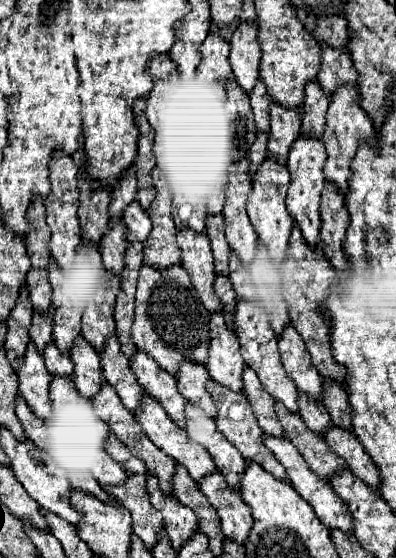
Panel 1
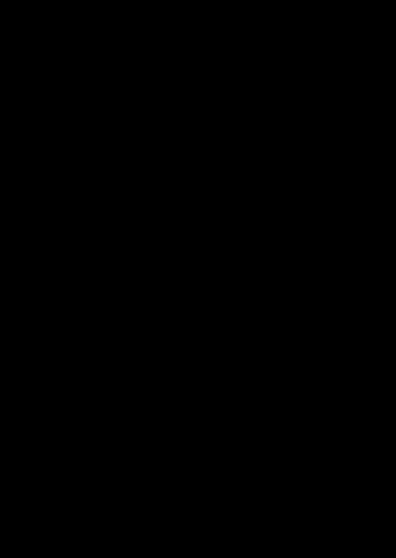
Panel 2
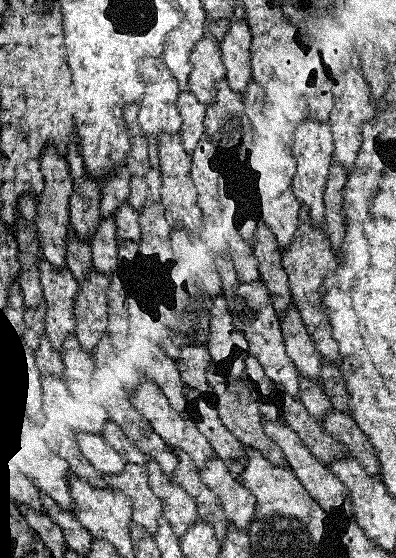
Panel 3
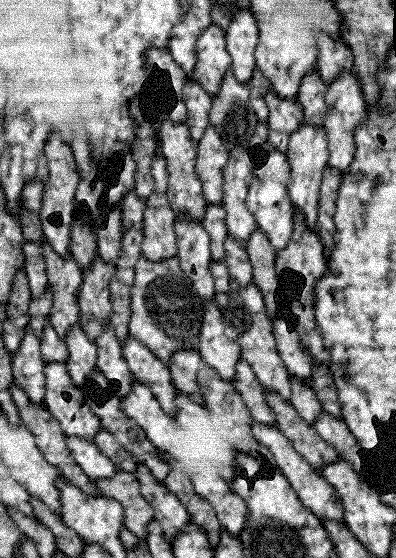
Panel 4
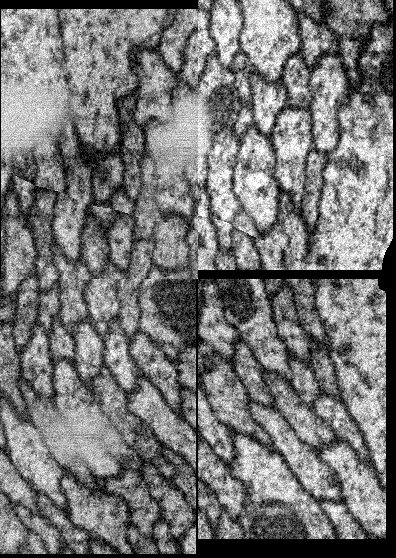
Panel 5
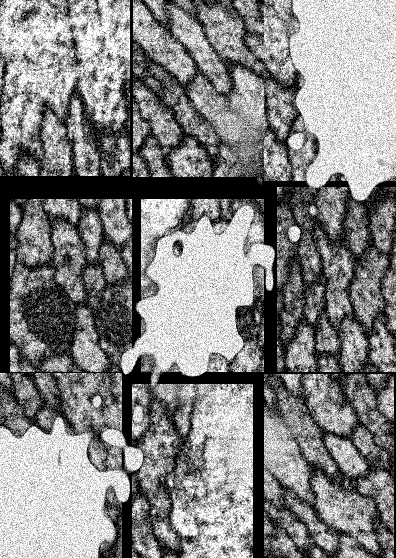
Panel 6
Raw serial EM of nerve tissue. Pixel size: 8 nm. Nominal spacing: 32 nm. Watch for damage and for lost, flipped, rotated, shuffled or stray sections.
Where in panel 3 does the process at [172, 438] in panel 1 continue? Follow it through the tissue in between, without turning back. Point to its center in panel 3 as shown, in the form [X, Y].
[176, 429]

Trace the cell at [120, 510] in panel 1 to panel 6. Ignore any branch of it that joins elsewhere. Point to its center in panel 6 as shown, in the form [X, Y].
[340, 506]

